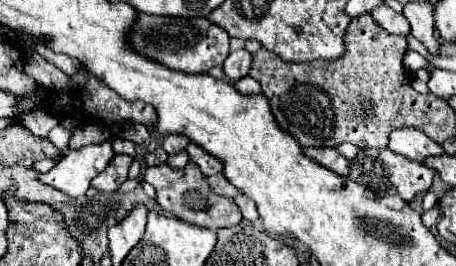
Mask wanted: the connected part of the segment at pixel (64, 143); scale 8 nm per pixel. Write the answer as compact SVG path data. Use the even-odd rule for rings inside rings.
M62 126L52 128L52 144L58 146L58 150L62 150L62 152L68 152L70 136L72 136L72 130L68 130L68 128L62 128Z

